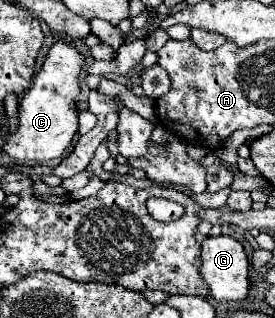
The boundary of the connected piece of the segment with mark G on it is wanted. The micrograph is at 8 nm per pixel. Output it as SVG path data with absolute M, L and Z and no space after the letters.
M228 235L206 237L200 245L200 259L200 277L216 301L242 301L248 295L248 257L236 239Z

